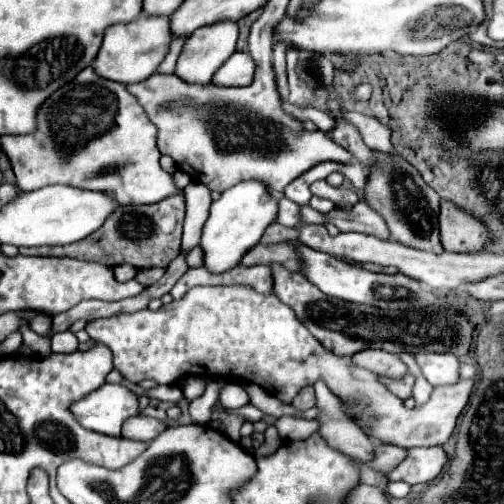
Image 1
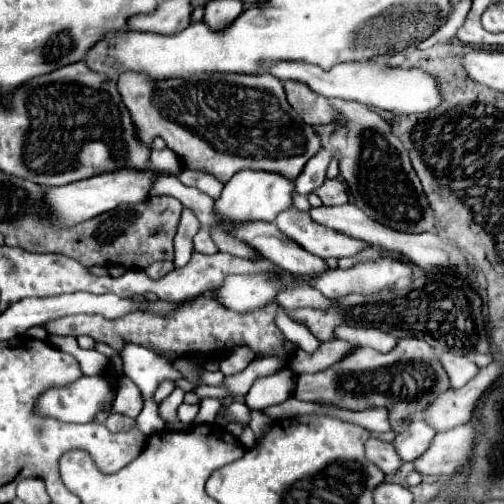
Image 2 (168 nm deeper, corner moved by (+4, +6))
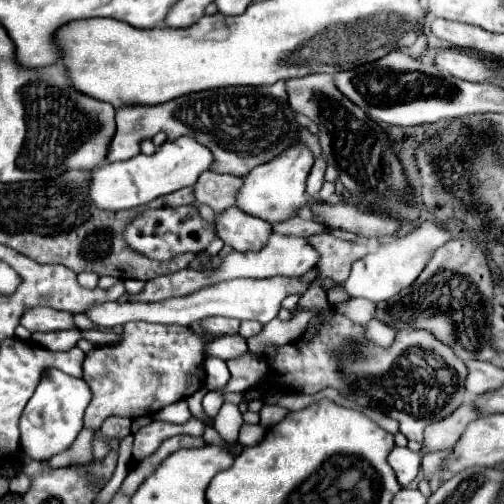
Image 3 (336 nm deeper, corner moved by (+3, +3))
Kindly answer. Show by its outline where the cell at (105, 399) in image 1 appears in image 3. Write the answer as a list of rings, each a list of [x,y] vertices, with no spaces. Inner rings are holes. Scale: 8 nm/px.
[[[47,370],[21,416],[23,454],[35,460],[47,460],[49,456],[67,450],[83,428],[83,414],[89,402],[91,390],[85,380],[67,376],[59,370]]]

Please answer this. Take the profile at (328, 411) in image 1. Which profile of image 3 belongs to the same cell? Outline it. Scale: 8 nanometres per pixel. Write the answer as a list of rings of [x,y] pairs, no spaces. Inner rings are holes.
[[[395,446],[395,448],[389,452],[387,462],[389,462],[391,468],[395,470],[399,484],[401,484],[401,486],[407,486],[409,482],[415,480],[417,472],[419,472],[421,456],[419,456],[417,452],[411,452],[409,448],[399,448],[399,446]]]

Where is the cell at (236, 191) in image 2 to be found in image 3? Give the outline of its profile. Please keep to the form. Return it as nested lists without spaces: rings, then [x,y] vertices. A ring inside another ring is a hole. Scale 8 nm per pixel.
[[[301,142],[293,144],[281,156],[273,158],[267,164],[257,166],[243,178],[243,186],[239,188],[239,192],[235,196],[237,208],[251,214],[251,216],[263,218],[271,224],[293,218],[307,206],[305,186],[307,186],[307,176],[309,176],[311,166],[313,166],[313,156],[311,156],[309,148]]]

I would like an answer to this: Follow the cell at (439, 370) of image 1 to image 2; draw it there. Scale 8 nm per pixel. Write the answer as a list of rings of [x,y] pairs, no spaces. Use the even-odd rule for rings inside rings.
[[[438,353],[438,357],[442,357],[442,365],[446,365],[446,373],[450,373],[450,385],[454,389],[466,385],[480,371],[476,363],[456,353]]]

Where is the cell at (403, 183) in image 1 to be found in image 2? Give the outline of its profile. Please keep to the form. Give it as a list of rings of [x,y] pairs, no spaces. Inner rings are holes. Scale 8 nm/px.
[[[284,81],[284,91],[288,103],[306,123],[334,123],[338,127],[330,135],[330,145],[340,153],[340,175],[348,183],[356,207],[370,219],[398,231],[422,233],[434,229],[434,213],[426,207],[426,195],[410,165],[408,151],[400,139],[392,135],[390,123],[386,123],[380,113],[354,101],[320,97],[302,81]]]

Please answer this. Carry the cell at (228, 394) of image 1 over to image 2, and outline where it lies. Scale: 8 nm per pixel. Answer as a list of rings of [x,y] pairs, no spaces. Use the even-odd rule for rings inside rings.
[[[282,369],[274,375],[256,379],[252,389],[244,397],[244,401],[250,409],[260,409],[262,411],[266,407],[284,403],[294,393],[294,387],[296,387],[294,373],[290,369]]]

